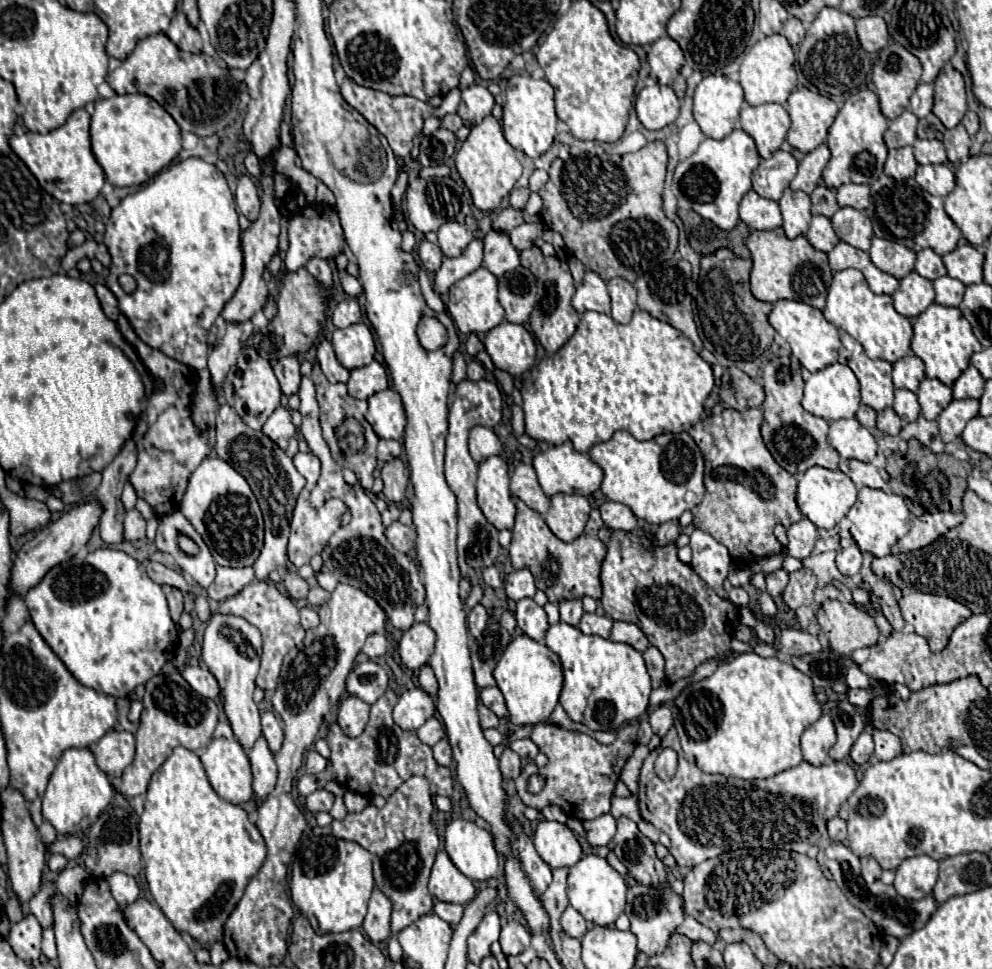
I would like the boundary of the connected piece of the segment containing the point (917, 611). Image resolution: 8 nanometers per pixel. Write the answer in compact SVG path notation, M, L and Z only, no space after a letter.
M910 592L908 596L902 596L898 604L904 620L914 626L916 634L928 640L932 652L944 650L952 630L972 616L964 604L948 596L924 592Z

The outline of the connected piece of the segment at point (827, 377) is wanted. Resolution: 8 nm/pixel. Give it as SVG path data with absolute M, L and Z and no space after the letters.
M834 362L824 370L814 372L806 380L802 406L806 412L820 416L828 422L854 418L860 406L860 384L854 372Z

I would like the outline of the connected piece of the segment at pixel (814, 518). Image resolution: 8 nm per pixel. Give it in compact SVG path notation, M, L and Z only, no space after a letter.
M822 466L808 468L798 480L798 494L796 502L800 512L818 528L834 528L854 506L858 490L854 482L840 470L828 470Z

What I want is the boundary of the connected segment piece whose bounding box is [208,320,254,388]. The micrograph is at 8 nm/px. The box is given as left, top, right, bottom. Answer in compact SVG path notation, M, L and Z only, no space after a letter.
M250 320L248 322L228 322L226 334L220 346L214 348L212 354L208 356L208 370L212 374L212 382L216 388L220 388L228 370L236 364L236 358L242 346L246 344L246 340L250 338L252 330L254 330L254 324Z

